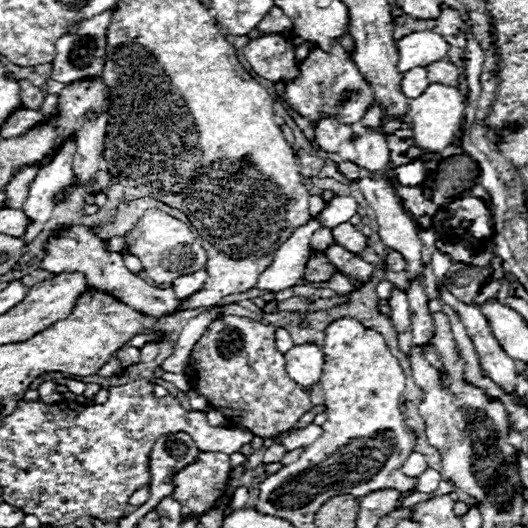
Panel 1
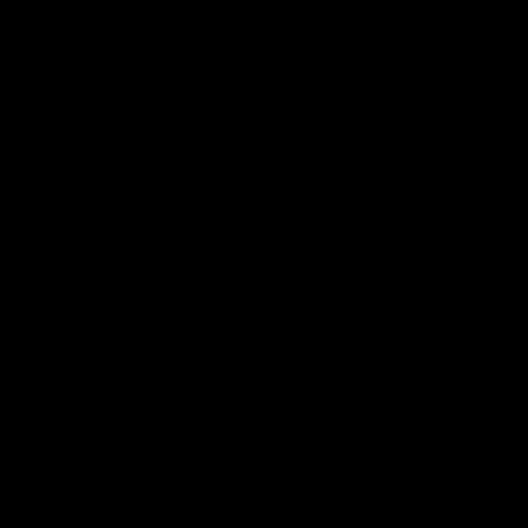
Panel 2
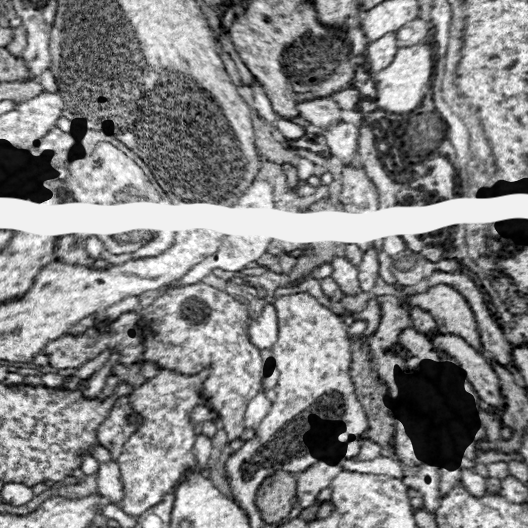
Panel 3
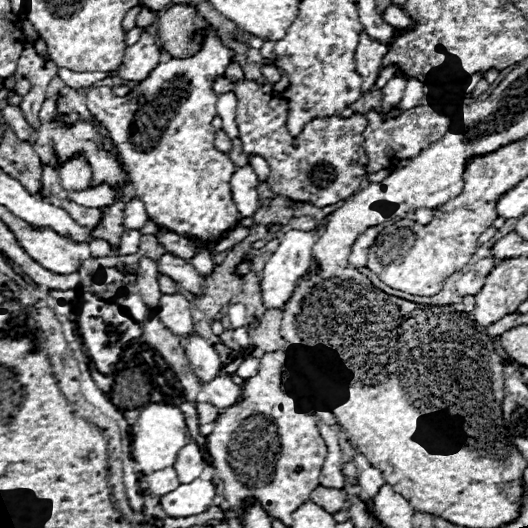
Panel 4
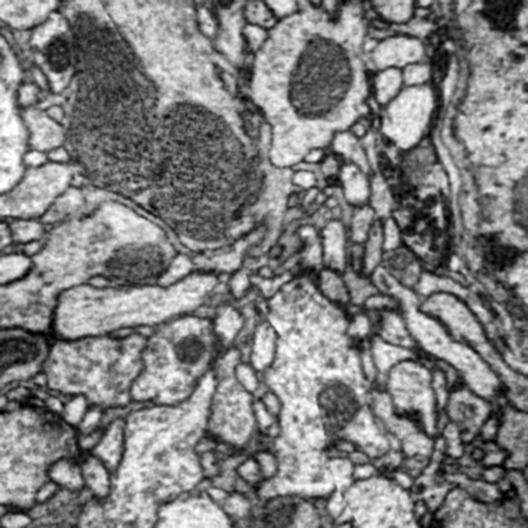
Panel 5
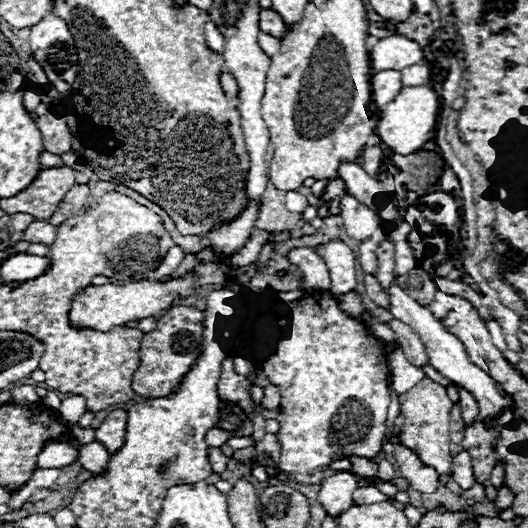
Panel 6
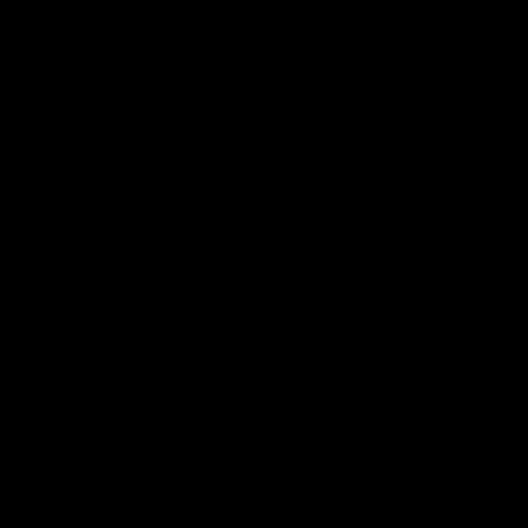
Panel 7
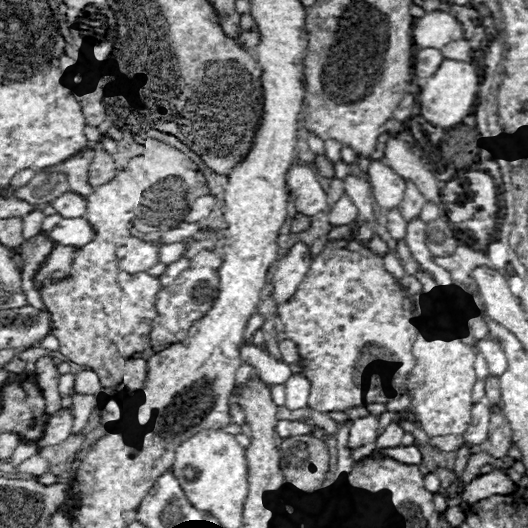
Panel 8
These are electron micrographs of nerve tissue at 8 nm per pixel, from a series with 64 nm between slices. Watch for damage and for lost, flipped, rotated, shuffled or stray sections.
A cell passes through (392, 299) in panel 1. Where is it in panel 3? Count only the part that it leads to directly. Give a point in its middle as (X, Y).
(343, 272)

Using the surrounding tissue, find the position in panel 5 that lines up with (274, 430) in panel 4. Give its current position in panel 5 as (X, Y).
(297, 94)

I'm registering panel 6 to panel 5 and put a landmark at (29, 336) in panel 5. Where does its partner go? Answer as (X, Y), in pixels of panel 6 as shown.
(34, 334)

